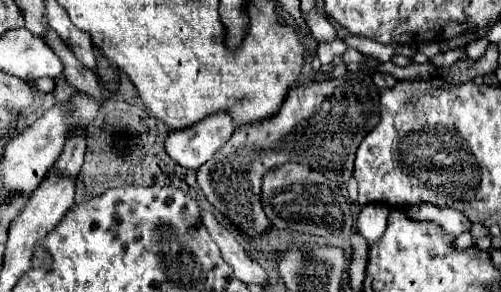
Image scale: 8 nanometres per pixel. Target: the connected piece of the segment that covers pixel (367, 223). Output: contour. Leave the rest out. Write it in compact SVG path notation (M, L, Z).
M383 204L363 206L363 210L359 212L359 218L357 218L357 232L367 240L367 246L371 246L371 244L375 244L375 240L379 240L379 236L383 234L383 230L387 226L387 216L389 216L389 208Z

